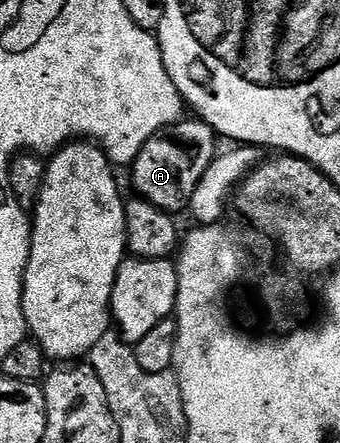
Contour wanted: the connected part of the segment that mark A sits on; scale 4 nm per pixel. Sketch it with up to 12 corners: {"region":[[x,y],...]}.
{"region":[[182,119],[134,159],[133,193],[183,214],[219,152],[205,121]]}

